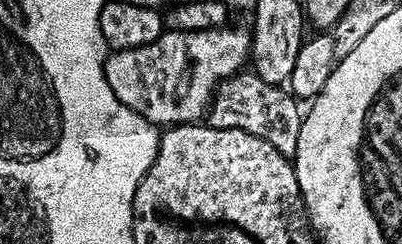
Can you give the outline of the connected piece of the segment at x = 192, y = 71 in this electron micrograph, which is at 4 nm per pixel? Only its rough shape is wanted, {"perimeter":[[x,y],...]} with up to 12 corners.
{"perimeter":[[166,30],[109,51],[104,77],[157,126],[199,121],[250,32]]}

